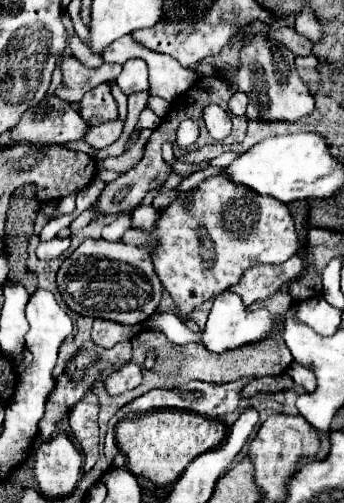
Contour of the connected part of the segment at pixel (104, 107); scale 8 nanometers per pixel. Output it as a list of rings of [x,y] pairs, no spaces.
[[[100,84],[84,94],[80,102],[80,116],[88,124],[102,124],[102,122],[110,122],[118,118],[116,100],[110,94],[108,84]]]

